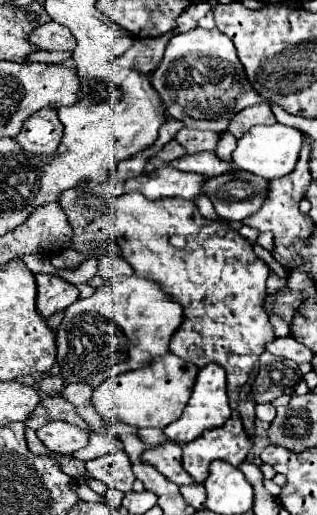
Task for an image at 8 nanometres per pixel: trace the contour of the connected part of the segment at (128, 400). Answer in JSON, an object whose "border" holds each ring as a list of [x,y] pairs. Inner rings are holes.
{"border":[[[167,354],[149,362],[149,366],[129,370],[121,376],[105,380],[93,392],[93,406],[103,420],[119,420],[135,428],[165,428],[183,414],[183,408],[191,396],[199,368],[175,354]]]}

